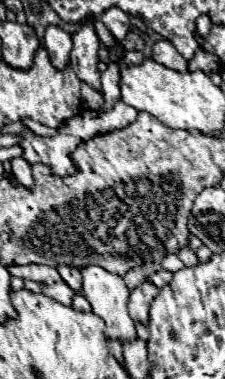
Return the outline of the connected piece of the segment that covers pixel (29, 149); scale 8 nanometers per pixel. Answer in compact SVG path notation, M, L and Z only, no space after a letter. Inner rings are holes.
M119 99L119 101L113 105L113 109L105 111L105 113L87 109L87 111L83 111L83 113L79 113L77 117L71 117L69 121L65 121L65 123L61 123L61 125L57 127L57 133L55 133L53 137L39 137L39 135L35 135L31 129L25 129L25 131L19 133L21 139L19 139L17 145L23 149L21 157L23 157L29 165L41 163L41 165L47 165L47 167L53 171L53 175L57 175L57 177L69 177L69 175L77 173L77 167L73 165L71 155L73 155L73 151L75 151L81 143L85 143L85 141L89 141L89 139L93 139L95 135L101 135L101 133L109 133L109 131L115 131L115 129L125 129L125 127L129 127L129 125L135 121L135 117L137 117L137 111L135 111L133 107L129 107L129 105L125 105L125 103Z

